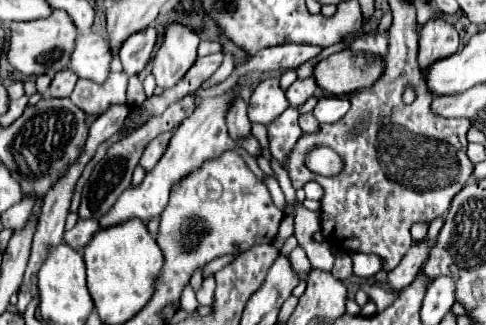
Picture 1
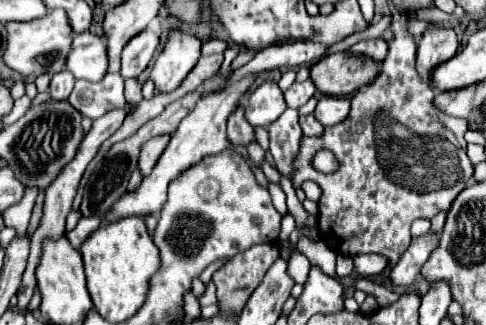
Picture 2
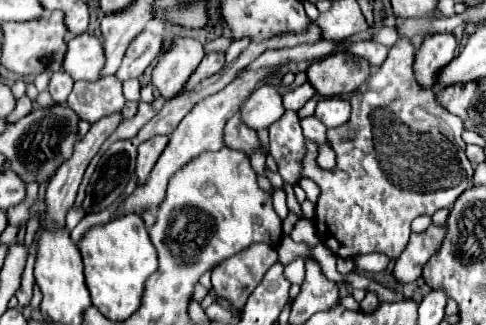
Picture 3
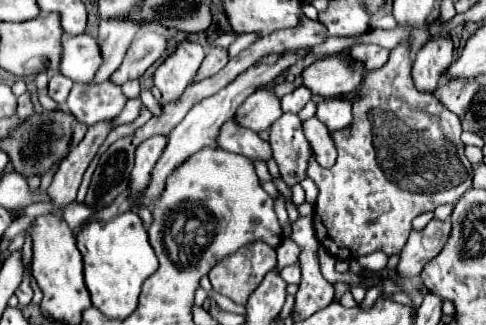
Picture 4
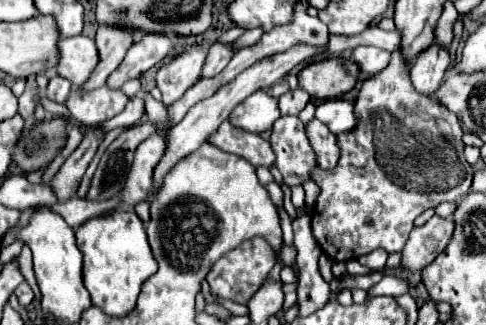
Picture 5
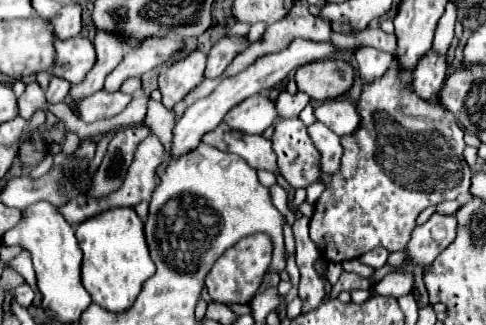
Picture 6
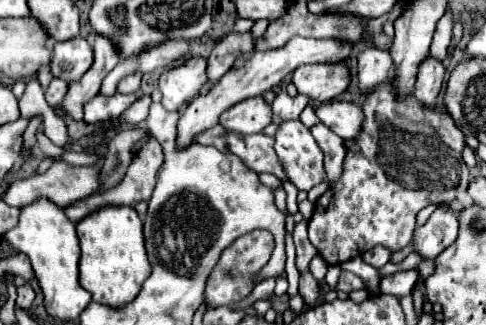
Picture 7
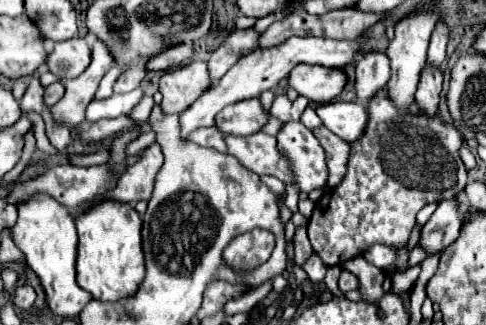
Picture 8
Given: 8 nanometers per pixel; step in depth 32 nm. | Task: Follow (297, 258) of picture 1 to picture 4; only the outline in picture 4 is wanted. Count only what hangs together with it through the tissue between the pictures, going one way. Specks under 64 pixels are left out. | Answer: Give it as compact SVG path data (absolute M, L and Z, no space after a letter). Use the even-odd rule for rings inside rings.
M296 262L296 264L292 264L292 266L282 268L282 276L284 276L284 280L286 280L286 282L300 282L300 278L302 278L300 262Z

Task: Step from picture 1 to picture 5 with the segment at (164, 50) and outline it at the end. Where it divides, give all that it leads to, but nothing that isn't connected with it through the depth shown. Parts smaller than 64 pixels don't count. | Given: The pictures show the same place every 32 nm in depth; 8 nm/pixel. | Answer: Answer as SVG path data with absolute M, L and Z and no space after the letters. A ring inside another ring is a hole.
M184 46L168 64L160 66L156 74L156 86L162 92L164 106L180 100L180 96L200 80L200 70L206 60L206 52L200 46Z

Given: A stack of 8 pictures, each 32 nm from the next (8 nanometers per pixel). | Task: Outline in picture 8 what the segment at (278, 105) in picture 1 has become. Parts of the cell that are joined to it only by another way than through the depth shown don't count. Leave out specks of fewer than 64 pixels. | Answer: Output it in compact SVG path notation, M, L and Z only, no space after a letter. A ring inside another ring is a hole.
M250 98L236 102L230 108L224 108L216 118L216 126L226 134L248 136L260 132L262 126L268 122L268 118L270 112L264 110L260 98Z

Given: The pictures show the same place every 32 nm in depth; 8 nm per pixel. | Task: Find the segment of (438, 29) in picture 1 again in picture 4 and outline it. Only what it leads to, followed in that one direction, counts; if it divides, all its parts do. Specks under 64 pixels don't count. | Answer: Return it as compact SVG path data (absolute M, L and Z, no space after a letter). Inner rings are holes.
M432 36L414 56L414 64L412 64L414 84L424 92L432 92L440 76L444 74L444 68L448 68L452 60L454 60L452 38ZM416 74L418 74L418 80L416 80Z

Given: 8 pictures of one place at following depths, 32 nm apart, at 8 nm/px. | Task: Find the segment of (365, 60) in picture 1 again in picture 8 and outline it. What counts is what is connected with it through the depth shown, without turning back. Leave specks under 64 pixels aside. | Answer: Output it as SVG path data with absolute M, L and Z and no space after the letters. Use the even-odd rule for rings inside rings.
M298 64L288 78L288 84L302 96L306 96L310 102L324 104L336 98L348 78L342 68L326 68L318 64Z

